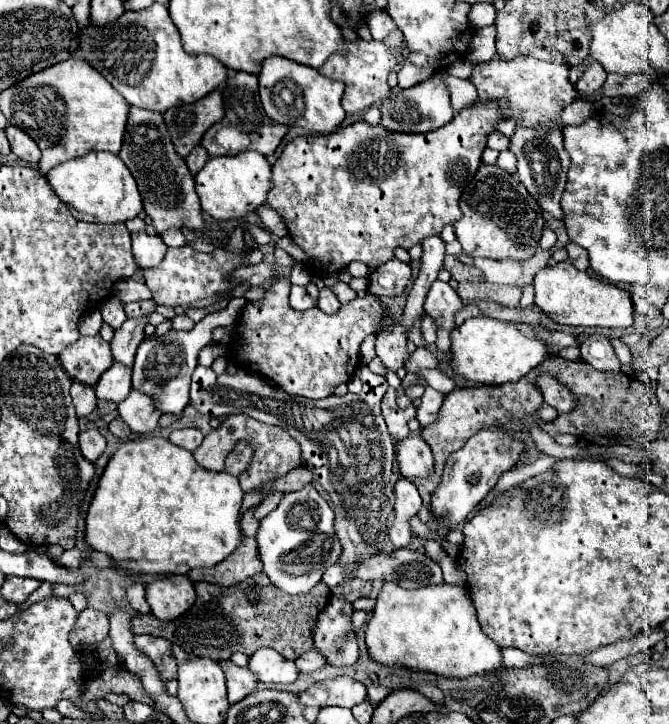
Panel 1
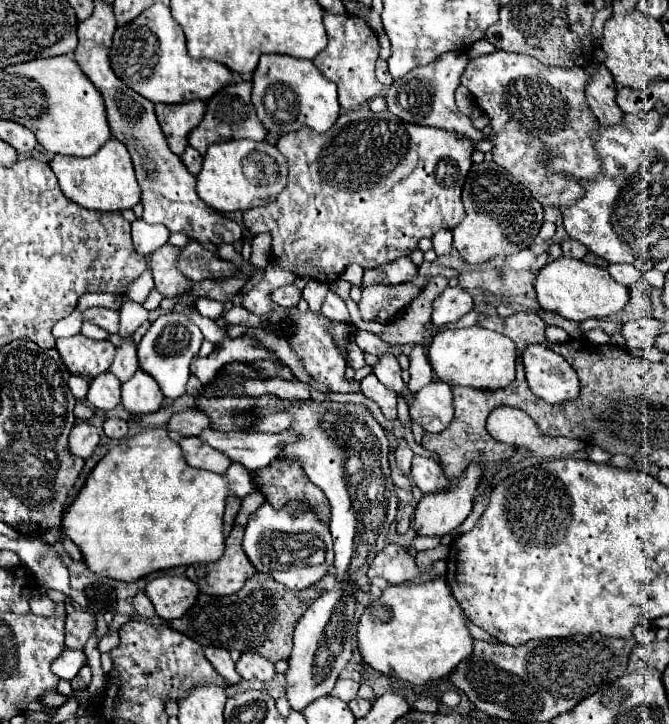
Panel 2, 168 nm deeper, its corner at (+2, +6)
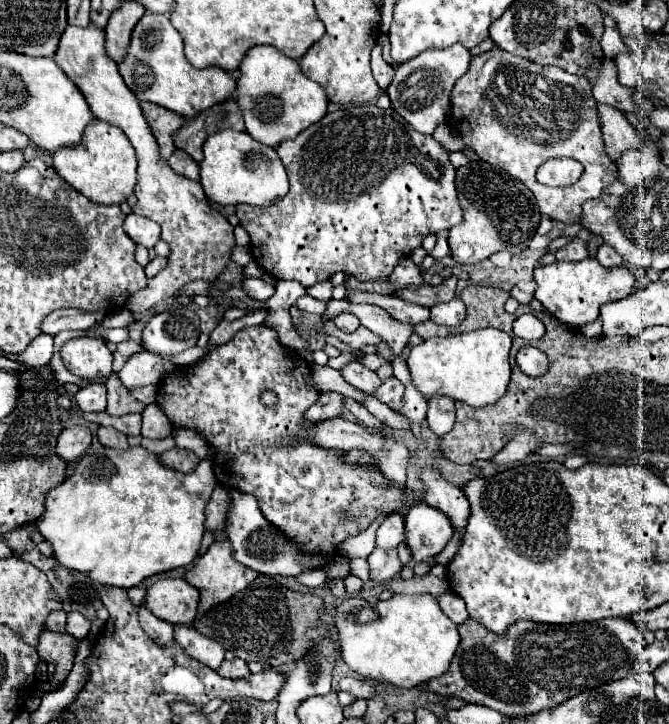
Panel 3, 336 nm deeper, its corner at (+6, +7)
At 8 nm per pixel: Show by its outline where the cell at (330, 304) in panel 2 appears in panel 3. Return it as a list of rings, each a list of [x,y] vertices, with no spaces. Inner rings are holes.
[[[342,312],[342,314],[338,314],[338,316],[334,316],[334,318],[330,318],[340,330],[344,330],[344,332],[354,332],[358,326],[360,326],[360,320],[356,318],[356,316],[352,316],[350,312]]]

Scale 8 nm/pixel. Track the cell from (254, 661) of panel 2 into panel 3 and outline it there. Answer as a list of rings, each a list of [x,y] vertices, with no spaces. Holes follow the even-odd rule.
[[[234,658],[232,662],[228,662],[228,660],[224,660],[222,662],[222,666],[218,668],[218,674],[222,674],[222,676],[226,676],[226,678],[246,678],[248,674],[250,674],[250,670],[248,670],[248,664],[244,662],[244,660],[240,660],[240,658]]]

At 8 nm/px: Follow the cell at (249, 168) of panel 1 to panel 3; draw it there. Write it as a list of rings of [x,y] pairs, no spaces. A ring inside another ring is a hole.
[[[220,130],[204,142],[204,160],[200,164],[200,184],[208,200],[222,206],[270,206],[288,192],[288,176],[274,148],[258,142],[248,132]]]

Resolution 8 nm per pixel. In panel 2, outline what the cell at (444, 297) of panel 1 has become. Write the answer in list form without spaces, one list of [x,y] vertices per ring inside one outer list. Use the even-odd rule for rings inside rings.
[[[446,287],[444,293],[434,301],[432,323],[442,327],[464,317],[474,307],[472,297],[462,287]]]

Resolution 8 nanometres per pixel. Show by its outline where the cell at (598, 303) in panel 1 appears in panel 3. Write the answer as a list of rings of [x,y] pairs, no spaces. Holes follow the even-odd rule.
[[[586,258],[582,262],[554,262],[548,266],[538,266],[534,270],[534,280],[538,284],[534,292],[536,300],[542,302],[542,306],[560,322],[578,328],[594,322],[600,314],[602,304],[630,296],[636,284],[636,278],[624,266],[604,268],[596,258]]]

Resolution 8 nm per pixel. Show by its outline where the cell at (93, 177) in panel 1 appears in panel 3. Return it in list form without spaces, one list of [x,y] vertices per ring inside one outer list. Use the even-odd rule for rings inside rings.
[[[94,120],[86,130],[86,138],[82,138],[78,146],[70,150],[58,150],[58,154],[54,154],[52,166],[60,178],[64,178],[70,186],[96,204],[122,204],[128,196],[134,194],[138,168],[134,148],[122,130],[106,122]]]

